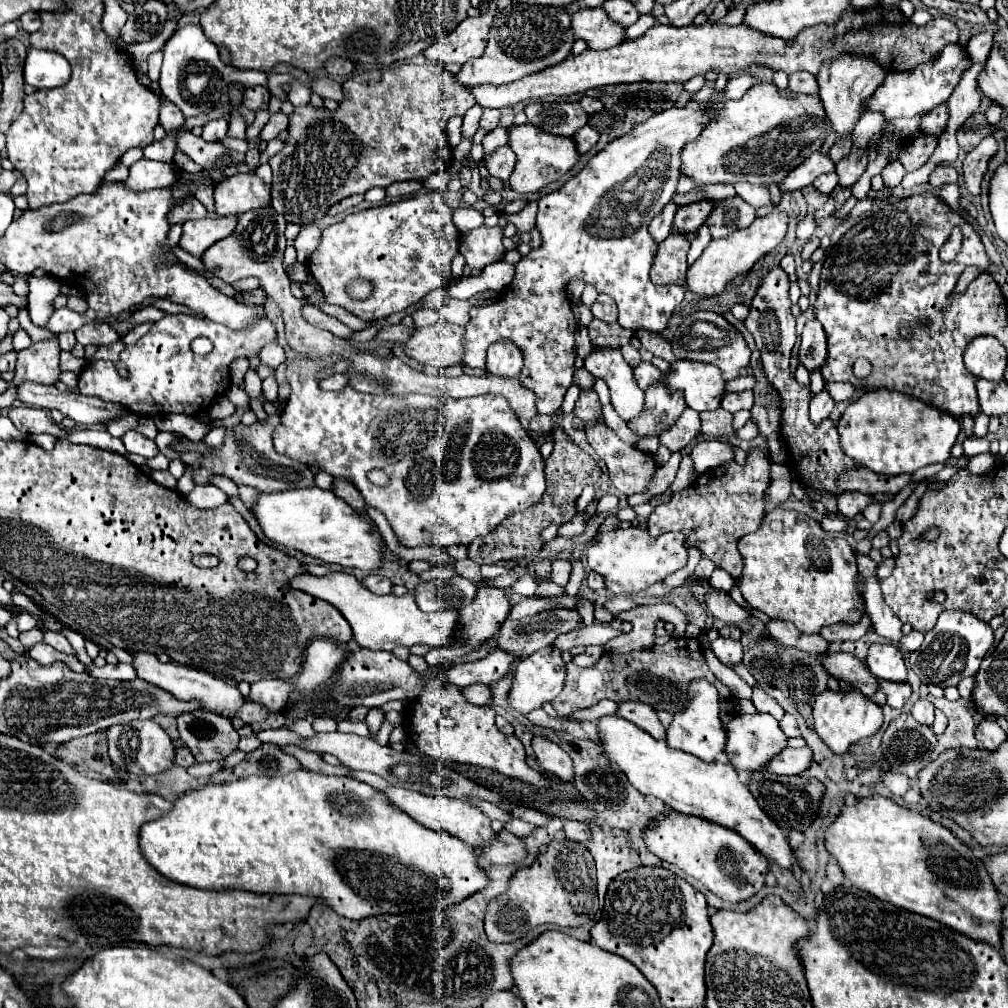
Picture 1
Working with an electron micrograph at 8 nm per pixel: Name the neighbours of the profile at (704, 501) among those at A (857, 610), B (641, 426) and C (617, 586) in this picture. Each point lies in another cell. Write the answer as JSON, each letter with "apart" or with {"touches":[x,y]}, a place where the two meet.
{"A":{"touches":[739,549]},"B":"apart","C":{"touches":[669,531]}}

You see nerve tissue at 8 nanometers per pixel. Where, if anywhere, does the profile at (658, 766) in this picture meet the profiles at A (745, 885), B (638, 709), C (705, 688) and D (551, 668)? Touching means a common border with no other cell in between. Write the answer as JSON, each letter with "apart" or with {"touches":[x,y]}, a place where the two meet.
{"A":{"touches":[725,827]},"B":{"touches":[639,728]},"C":{"touches":[687,753]},"D":"apart"}

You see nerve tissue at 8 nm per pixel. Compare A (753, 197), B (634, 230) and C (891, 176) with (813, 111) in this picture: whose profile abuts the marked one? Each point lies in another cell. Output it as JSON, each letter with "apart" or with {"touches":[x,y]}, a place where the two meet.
{"A":{"touches":[750,183]},"B":{"touches":[688,142]},"C":"apart"}

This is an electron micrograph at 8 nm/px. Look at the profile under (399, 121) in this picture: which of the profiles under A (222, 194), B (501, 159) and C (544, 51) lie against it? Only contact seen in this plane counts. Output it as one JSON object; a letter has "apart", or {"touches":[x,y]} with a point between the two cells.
{"A":{"touches":[270,195]},"B":"apart","C":{"touches":[460,83]}}

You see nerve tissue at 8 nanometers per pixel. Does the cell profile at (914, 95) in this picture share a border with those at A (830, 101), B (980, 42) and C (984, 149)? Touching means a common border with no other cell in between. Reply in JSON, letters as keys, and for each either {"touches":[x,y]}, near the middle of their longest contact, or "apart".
{"A":{"touches":[876,88]},"B":{"touches":[966,56]},"C":"apart"}

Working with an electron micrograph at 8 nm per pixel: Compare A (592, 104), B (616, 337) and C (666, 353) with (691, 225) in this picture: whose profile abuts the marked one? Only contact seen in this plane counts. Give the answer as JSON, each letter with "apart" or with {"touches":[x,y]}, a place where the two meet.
{"A":"apart","B":"apart","C":"apart"}

